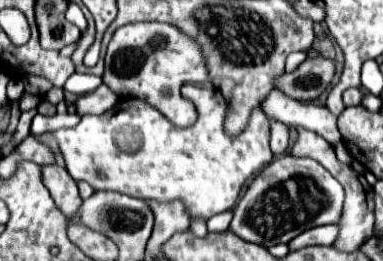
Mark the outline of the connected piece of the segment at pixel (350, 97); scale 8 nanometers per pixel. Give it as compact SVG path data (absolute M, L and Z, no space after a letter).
M349 88L349 90L345 90L345 94L343 94L343 104L345 106L359 106L361 102L363 102L363 92L361 90L357 90L357 88Z

